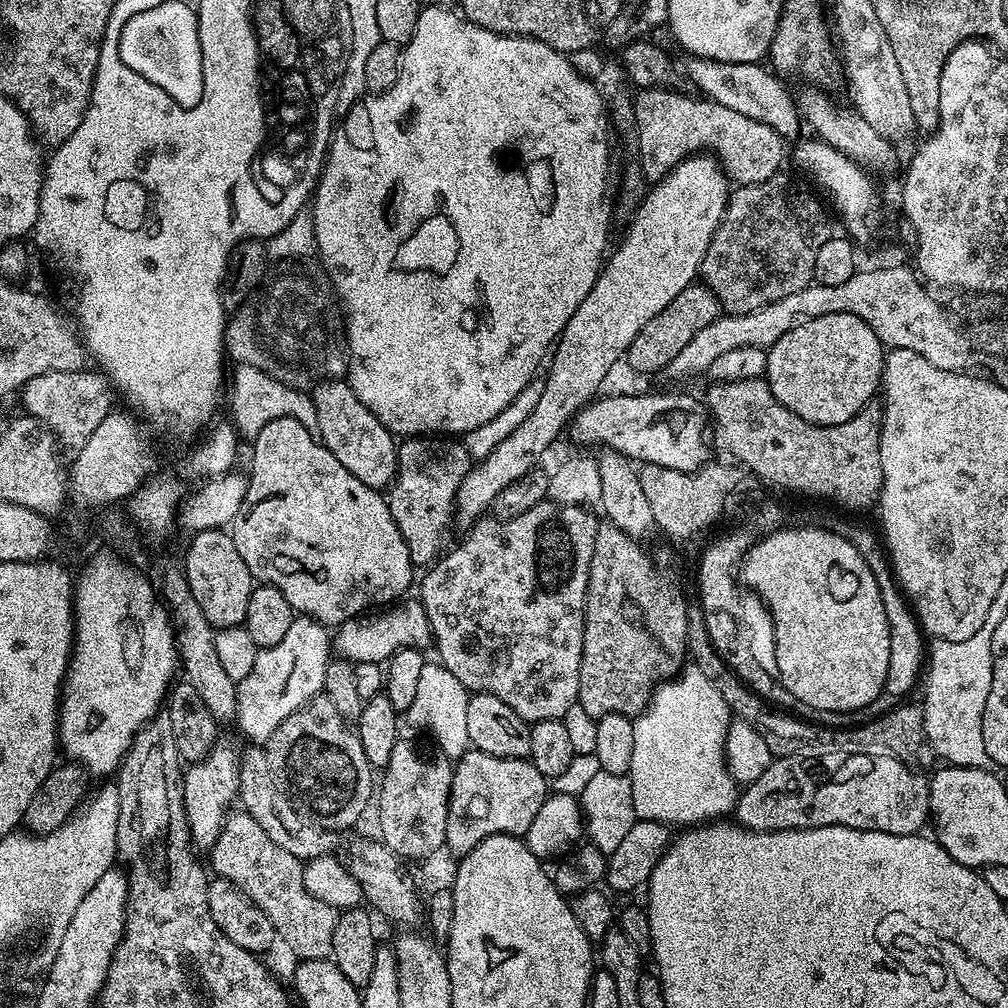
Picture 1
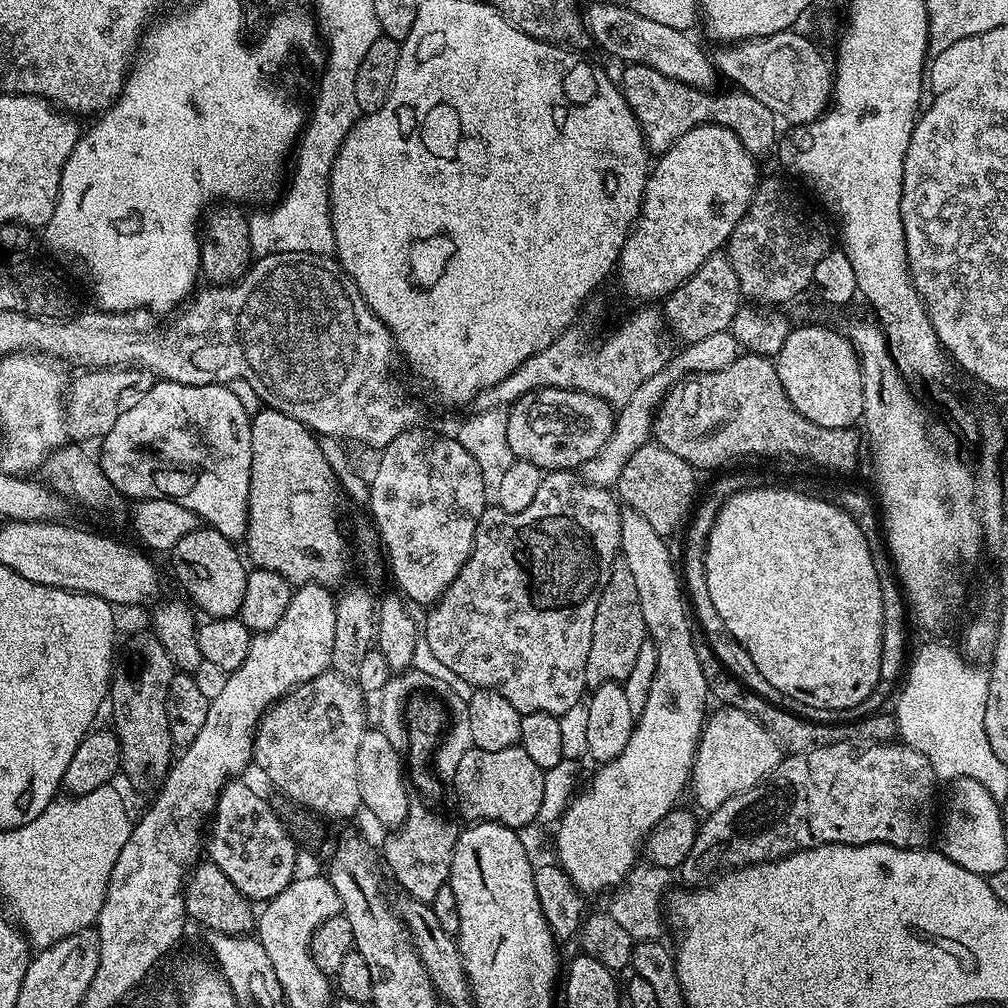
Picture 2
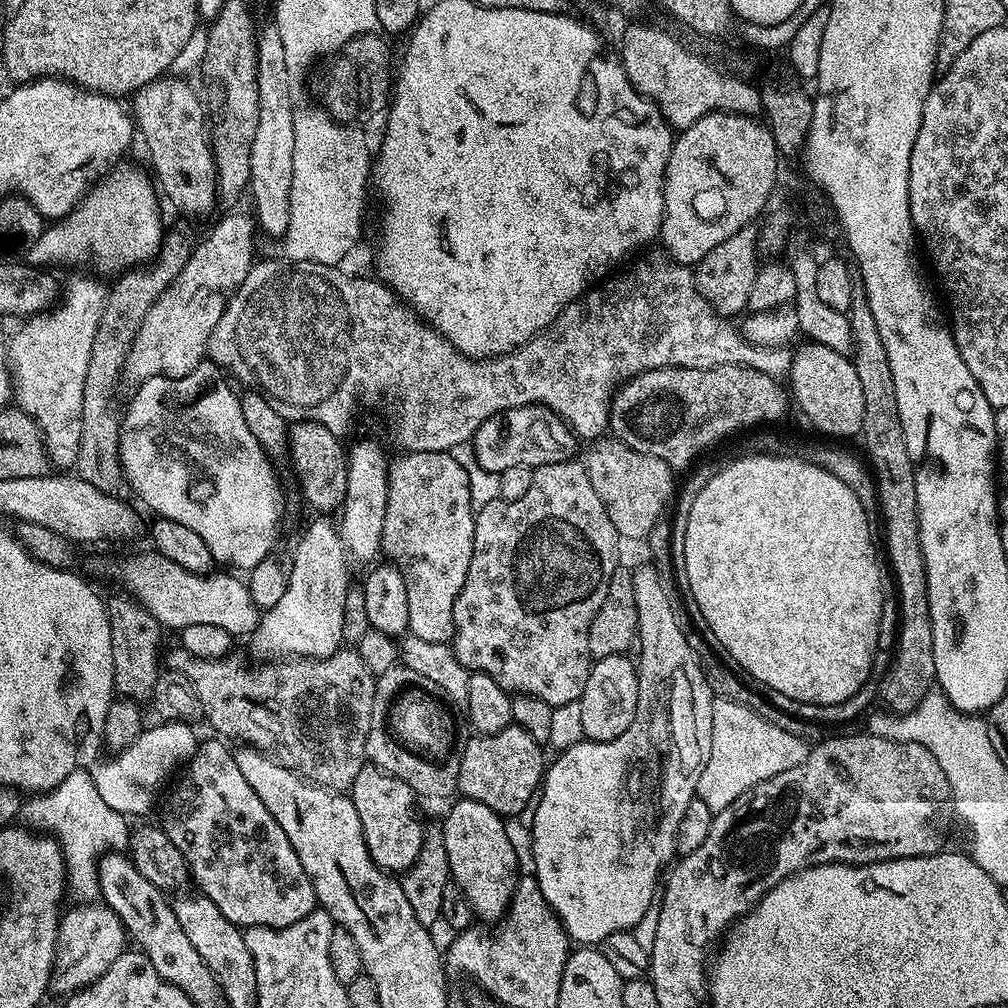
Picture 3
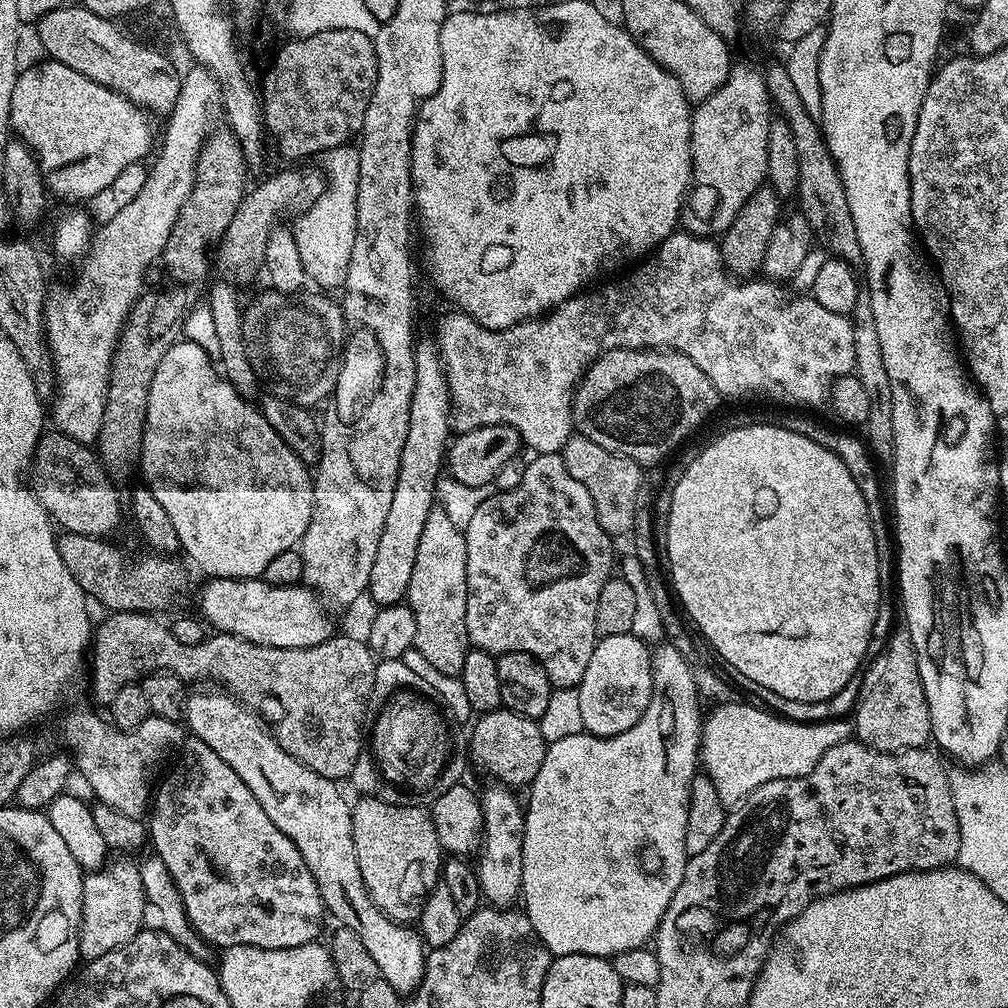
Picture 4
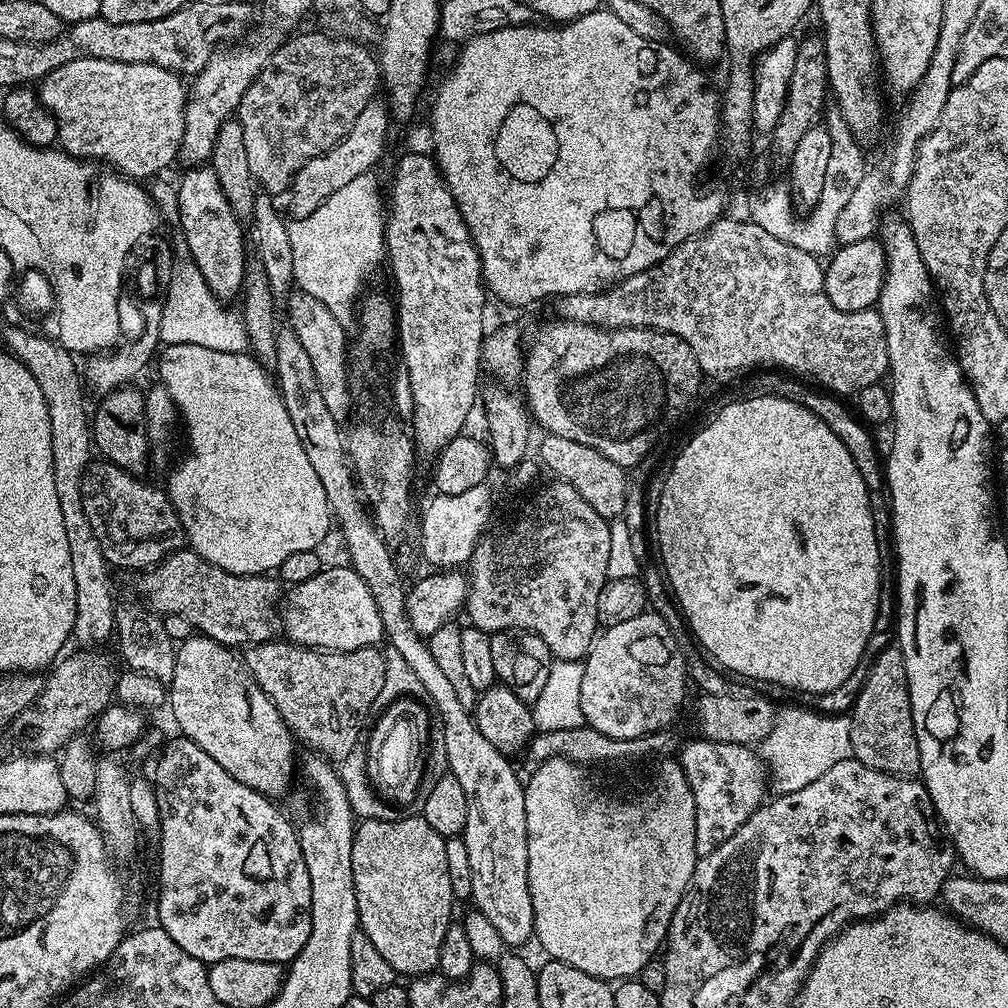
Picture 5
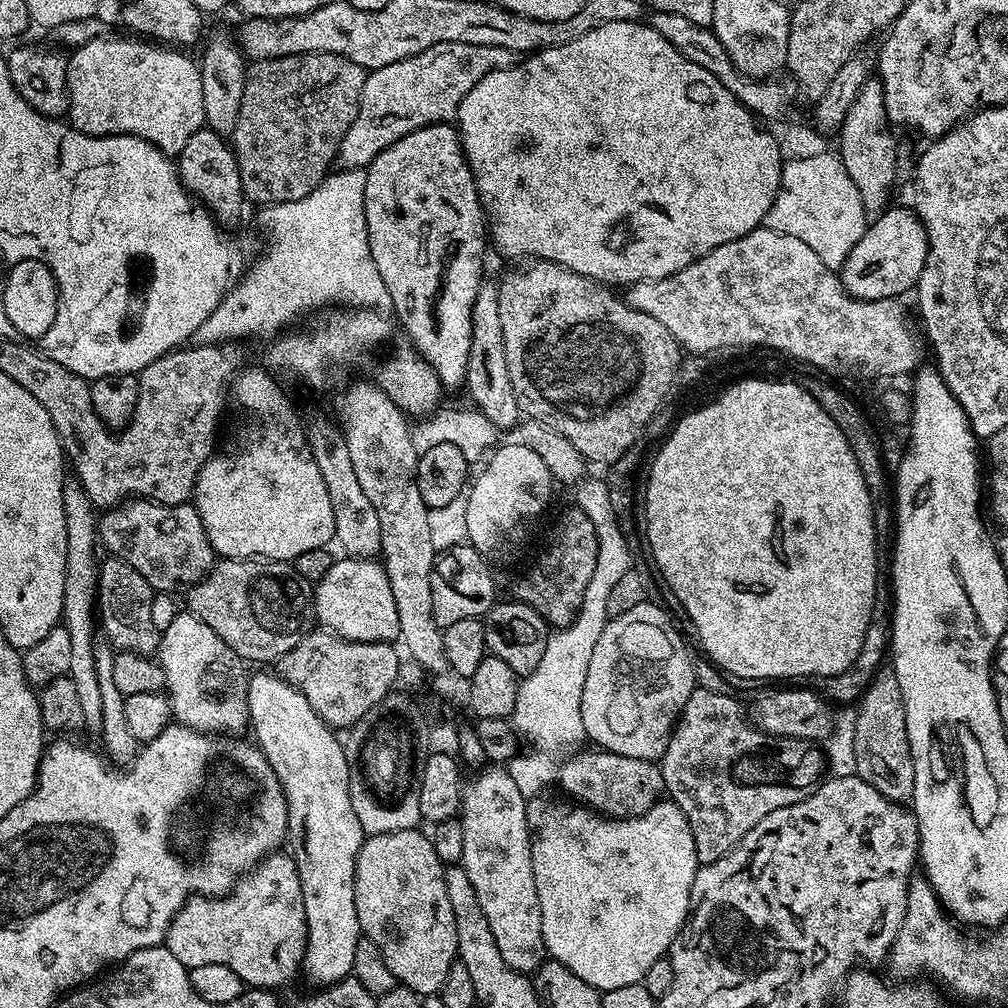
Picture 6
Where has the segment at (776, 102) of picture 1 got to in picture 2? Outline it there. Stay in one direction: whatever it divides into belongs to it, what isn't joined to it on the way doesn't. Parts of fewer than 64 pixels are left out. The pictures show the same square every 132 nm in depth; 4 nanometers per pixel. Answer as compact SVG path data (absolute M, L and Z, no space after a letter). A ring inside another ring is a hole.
M594 2L583 11L585 19L585 27L589 31L591 39L599 46L604 48L614 57L624 60L626 64L641 64L642 66L650 66L654 70L658 70L658 74L666 74L666 78L674 78L678 82L682 82L686 86L694 86L695 88L703 88L712 90L717 87L718 73L715 64L712 63L712 57L696 40L691 40L691 35L682 30L674 30L674 26L661 26L658 22L652 21L651 18L642 18L642 14L630 11L627 5L610 4L608 2Z

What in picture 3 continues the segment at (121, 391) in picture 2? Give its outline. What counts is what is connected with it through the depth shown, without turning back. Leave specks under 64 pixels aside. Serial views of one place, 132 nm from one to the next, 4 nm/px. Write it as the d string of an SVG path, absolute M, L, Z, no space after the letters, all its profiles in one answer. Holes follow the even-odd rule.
M232 212L217 222L212 233L201 244L197 243L193 247L192 254L178 274L178 278L174 278L172 285L146 312L146 318L142 320L142 326L124 363L125 381L129 380L132 386L139 386L150 378L163 375L172 380L181 380L202 363L208 351L210 338L214 334L214 326L218 326L218 318L222 318L224 313L226 293L242 286L242 282L250 274L254 263L252 255L256 252L256 234L258 236L258 228L249 213L247 216L244 212Z

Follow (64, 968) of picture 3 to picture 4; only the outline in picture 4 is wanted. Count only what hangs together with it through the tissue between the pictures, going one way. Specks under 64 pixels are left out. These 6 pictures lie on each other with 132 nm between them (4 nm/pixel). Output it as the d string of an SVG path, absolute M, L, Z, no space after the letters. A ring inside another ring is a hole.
M132 858L109 859L103 868L89 871L82 886L80 955L85 961L102 958L118 946L130 942L145 927L146 901L139 863Z

